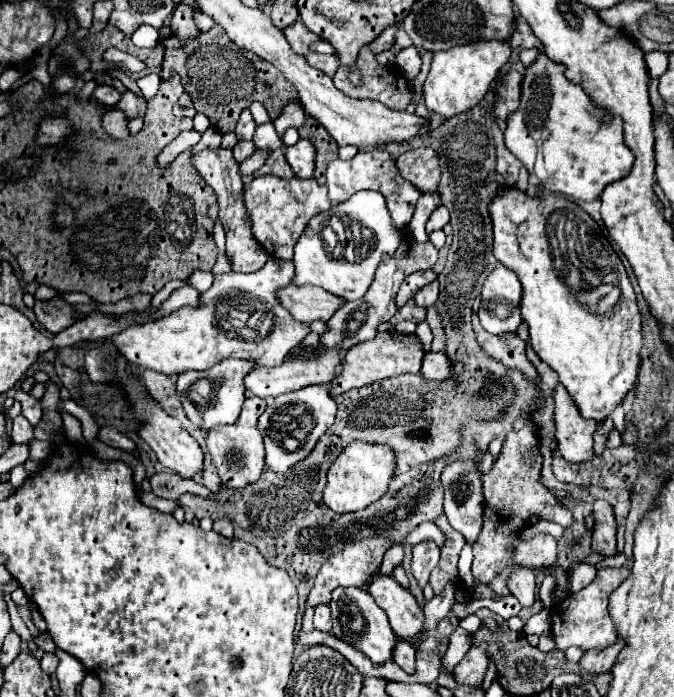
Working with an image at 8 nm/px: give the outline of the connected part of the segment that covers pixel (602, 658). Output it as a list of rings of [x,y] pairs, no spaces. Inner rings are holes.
[[[620,640],[614,646],[610,646],[610,648],[586,652],[578,664],[580,664],[580,668],[584,672],[604,674],[604,672],[608,672],[614,666],[614,660],[616,660],[616,654],[618,652],[620,652]]]

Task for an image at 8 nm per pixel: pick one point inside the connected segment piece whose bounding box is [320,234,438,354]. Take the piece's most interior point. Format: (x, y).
(355, 322)

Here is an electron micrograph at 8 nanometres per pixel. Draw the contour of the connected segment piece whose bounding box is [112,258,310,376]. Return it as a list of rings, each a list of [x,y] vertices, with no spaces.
[[[270,258],[264,268],[250,274],[218,274],[210,290],[200,294],[198,306],[184,306],[174,314],[160,318],[150,324],[128,326],[118,336],[112,336],[116,348],[128,358],[128,362],[136,364],[142,370],[154,370],[166,376],[180,374],[184,370],[204,370],[214,366],[216,362],[228,358],[240,358],[254,364],[254,368],[264,366],[280,366],[290,350],[294,350],[310,332],[310,326],[294,320],[294,316],[280,304],[278,290],[288,286],[294,280],[294,262],[292,260],[276,260]]]

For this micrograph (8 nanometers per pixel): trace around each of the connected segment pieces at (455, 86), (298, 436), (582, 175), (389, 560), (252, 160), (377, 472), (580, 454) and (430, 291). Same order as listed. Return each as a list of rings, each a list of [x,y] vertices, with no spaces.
[[[474,42],[468,46],[456,46],[452,50],[436,52],[432,58],[430,74],[424,82],[424,104],[430,114],[452,118],[476,106],[490,88],[490,82],[498,76],[498,70],[508,62],[510,46],[504,42]]]
[[[306,386],[304,390],[286,392],[280,398],[274,398],[258,420],[258,430],[262,432],[266,448],[266,468],[284,474],[294,464],[302,462],[314,450],[320,436],[334,424],[334,414],[336,402],[326,386]]]
[[[544,54],[524,72],[520,110],[508,118],[504,142],[506,148],[528,168],[530,186],[584,202],[598,198],[604,186],[622,178],[622,174],[626,174],[634,162],[634,154],[624,144],[620,118],[606,116],[600,108],[594,108],[584,90],[566,78],[564,66],[552,62]]]
[[[400,544],[390,546],[390,550],[384,552],[384,560],[382,560],[382,568],[380,568],[380,572],[384,572],[384,574],[392,574],[392,570],[402,562],[402,556],[404,556],[404,552],[402,552],[402,546],[400,546]]]
[[[256,150],[256,154],[252,154],[250,158],[246,158],[244,162],[240,162],[240,174],[246,176],[246,174],[254,174],[262,164],[264,160],[270,156],[268,150]]]
[[[354,440],[332,462],[322,502],[340,514],[364,510],[386,494],[388,484],[394,478],[394,472],[396,472],[396,452],[388,444],[370,444]]]
[[[556,386],[554,394],[554,422],[556,422],[556,440],[558,450],[568,462],[586,462],[594,456],[592,434],[596,422],[582,418],[576,410],[572,398],[568,398],[564,386]]]
[[[436,279],[434,282],[430,282],[428,286],[424,286],[424,288],[414,296],[414,302],[416,302],[416,306],[420,306],[420,308],[430,308],[430,306],[436,302],[439,293],[439,282]]]

